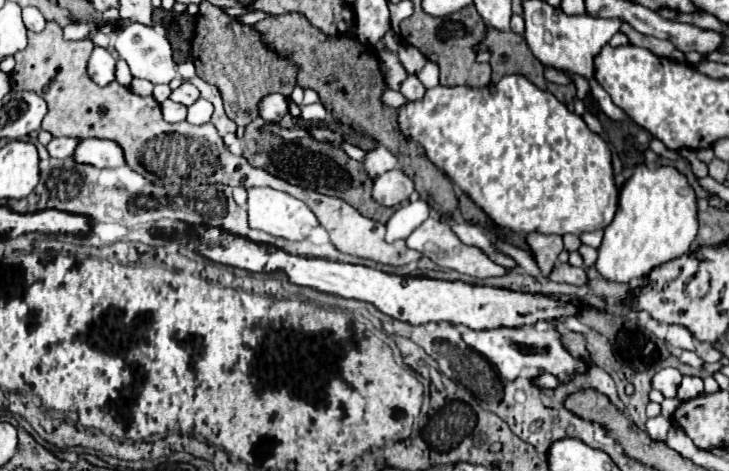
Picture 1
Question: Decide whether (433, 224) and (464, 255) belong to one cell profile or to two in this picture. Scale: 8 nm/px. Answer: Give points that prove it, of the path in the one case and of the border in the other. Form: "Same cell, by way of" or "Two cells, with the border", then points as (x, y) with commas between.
Same cell, by way of (444, 245)

